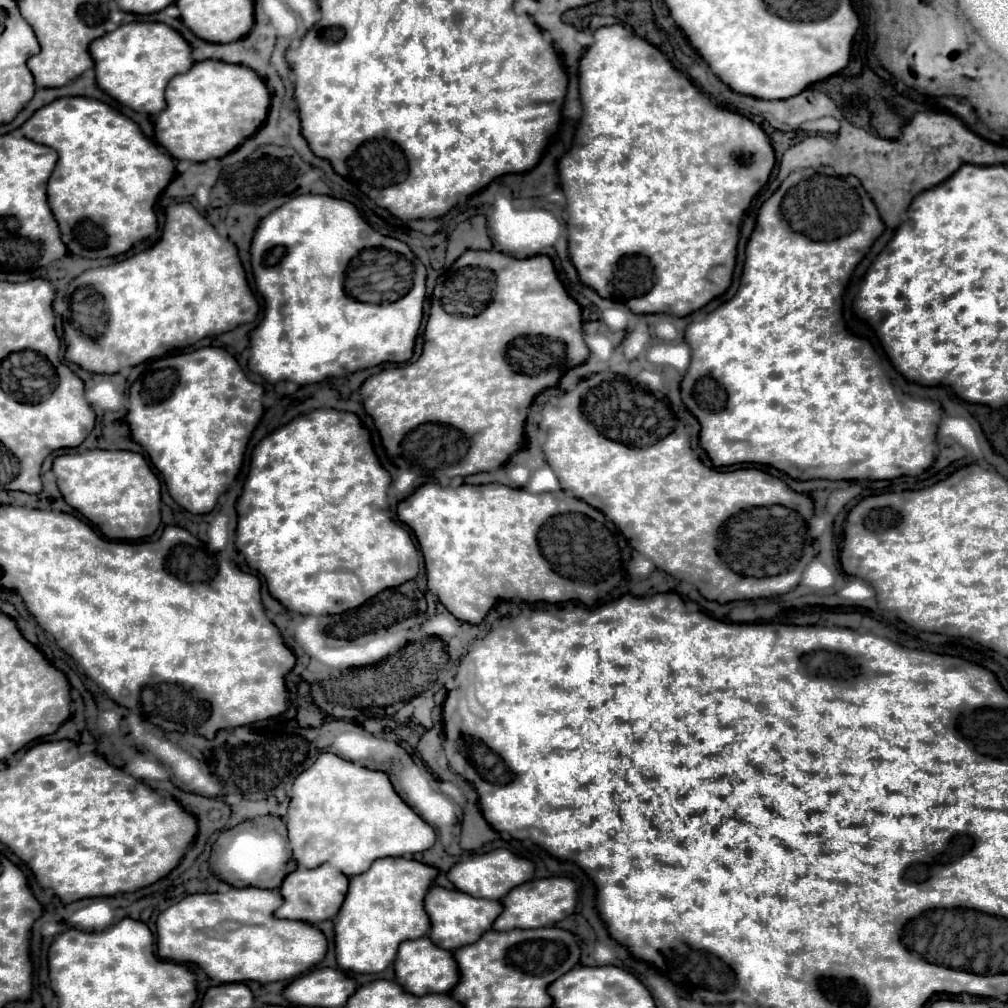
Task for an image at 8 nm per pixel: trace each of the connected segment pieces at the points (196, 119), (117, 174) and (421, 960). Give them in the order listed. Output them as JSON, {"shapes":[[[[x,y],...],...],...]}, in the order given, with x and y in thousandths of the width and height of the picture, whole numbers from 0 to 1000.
{"shapes":[[[[203,60],[188,71],[172,75],[164,99],[166,107],[154,119],[154,139],[176,159],[205,161],[229,153],[261,125],[265,105],[269,105],[269,89],[245,65]]],[[[64,95],[59,97],[41,109],[37,109],[21,127],[23,135],[51,145],[59,153],[57,167],[49,179],[47,194],[53,206],[53,212],[61,226],[61,236],[68,246],[70,254],[82,256],[110,256],[128,250],[136,240],[148,236],[156,230],[156,196],[164,190],[168,181],[174,177],[174,159],[152,139],[148,139],[138,125],[110,107],[104,101],[82,97],[82,95]]],[[[424,929],[398,935],[392,950],[392,970],[408,986],[447,984],[447,978],[455,974],[455,962],[451,962],[451,950],[447,950],[447,946],[447,942],[436,942],[436,938],[428,938],[428,931]]]]}

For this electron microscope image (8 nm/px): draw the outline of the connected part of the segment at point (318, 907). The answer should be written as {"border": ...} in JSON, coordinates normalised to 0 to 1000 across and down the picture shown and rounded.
{"border":[[[318,857],[311,863],[295,861],[281,873],[277,881],[283,895],[275,903],[275,909],[289,911],[289,913],[303,913],[309,917],[328,913],[332,911],[332,907],[336,907],[336,899],[340,899],[340,887],[344,887],[344,875],[346,875],[346,869],[342,869],[334,859],[328,859],[328,857]]]}

